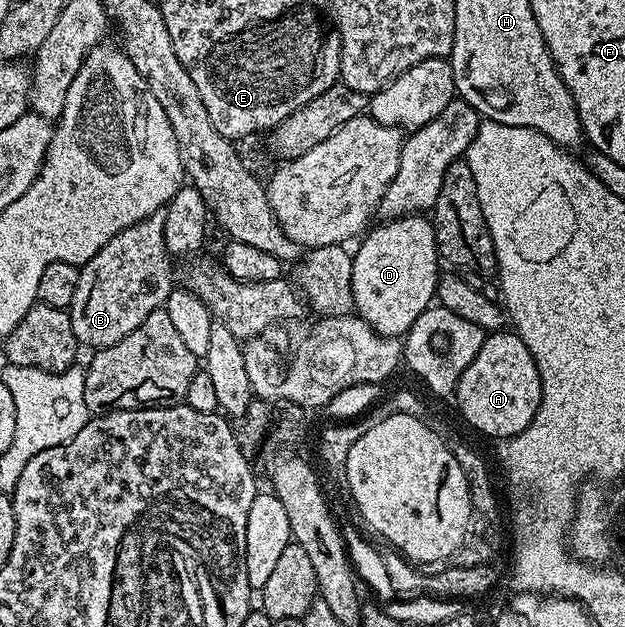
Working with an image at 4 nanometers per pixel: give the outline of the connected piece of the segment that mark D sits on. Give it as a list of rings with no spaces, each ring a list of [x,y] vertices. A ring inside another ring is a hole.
[[[411,215],[396,217],[378,224],[382,225],[376,226],[374,230],[371,228],[358,241],[358,249],[352,255],[354,313],[362,317],[375,333],[402,339],[412,327],[412,323],[416,323],[416,319],[420,319],[422,312],[430,308],[438,292],[440,254],[438,245],[434,242],[434,223],[429,216]]]

